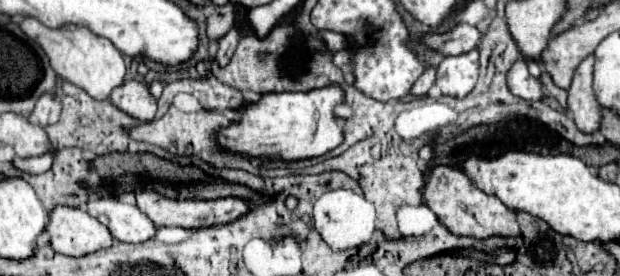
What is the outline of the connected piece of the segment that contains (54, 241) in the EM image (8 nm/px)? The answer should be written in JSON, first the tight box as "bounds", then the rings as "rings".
{"bounds":[46,206,114,256],"rings":[[[54,206],[48,214],[46,232],[52,250],[66,256],[84,256],[114,244],[108,228],[88,216],[82,207]]]}

